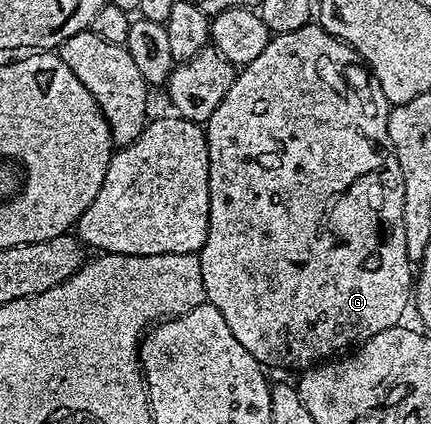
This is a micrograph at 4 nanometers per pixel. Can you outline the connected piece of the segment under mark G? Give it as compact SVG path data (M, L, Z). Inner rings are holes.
M308 24L297 28L297 32L285 32L284 34L276 34L268 42L265 52L261 52L261 56L257 56L257 60L253 60L250 64L242 67L235 75L235 82L229 88L229 92L225 96L225 100L221 100L221 104L213 112L213 116L208 118L205 123L205 133L207 135L207 151L209 152L209 232L205 236L205 244L199 249L199 263L201 264L201 280L205 284L205 292L207 293L207 302L217 308L217 312L221 312L221 316L225 316L225 324L229 324L229 332L233 332L233 336L237 336L237 340L245 349L257 359L264 367L284 366L287 370L299 370L298 372L306 372L312 368L318 367L320 364L334 359L340 352L350 351L352 348L358 347L360 344L367 342L373 336L377 336L377 332L385 332L389 328L400 325L404 321L403 313L409 310L409 303L413 298L413 264L407 259L405 252L405 232L403 231L403 191L400 183L387 182L387 178L383 174L392 173L393 168L397 167L397 156L393 144L389 140L389 116L392 112L392 107L389 105L385 92L381 92L381 84L372 81L370 77L365 76L365 70L360 65L361 59L359 53L353 48L349 48L341 40L337 40L329 32L325 32L323 27L318 24ZM323 232L335 232L335 246L325 246L325 256L331 252L335 252L335 264L331 260L331 264L327 260L323 260L323 264L317 264L317 236Z

